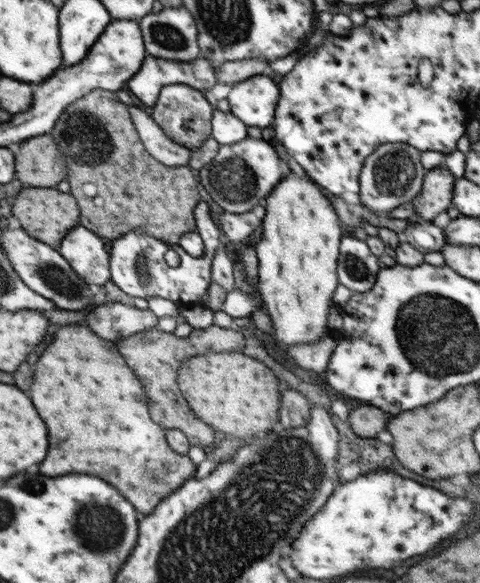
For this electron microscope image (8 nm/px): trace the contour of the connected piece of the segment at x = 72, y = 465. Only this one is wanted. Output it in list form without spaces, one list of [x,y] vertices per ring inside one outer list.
[[[69,324],[55,334],[55,340],[39,358],[29,398],[49,428],[49,452],[41,464],[41,472],[47,476],[69,472],[99,476],[119,488],[137,512],[151,514],[163,498],[176,492],[183,482],[194,478],[196,466],[187,455],[171,449],[165,440],[165,430],[149,418],[147,402],[143,400],[147,398],[145,390],[113,346],[113,342],[103,342],[100,336],[95,336],[89,326]]]

